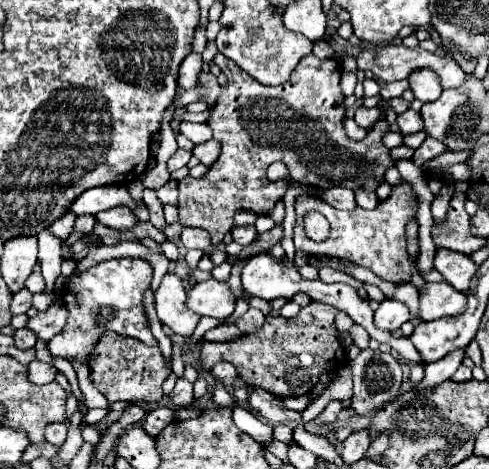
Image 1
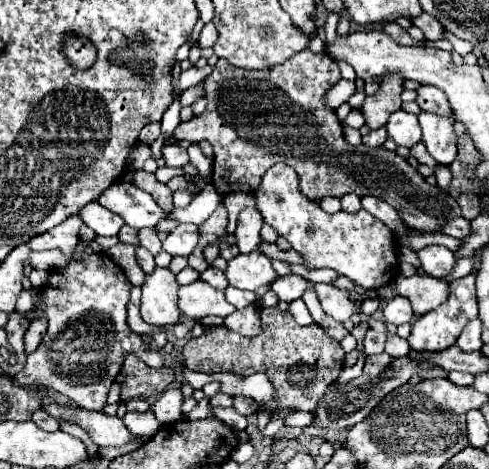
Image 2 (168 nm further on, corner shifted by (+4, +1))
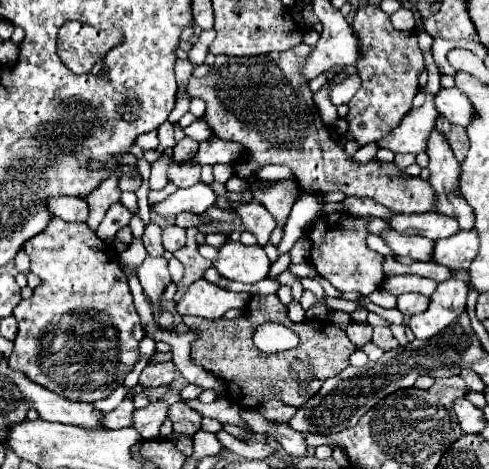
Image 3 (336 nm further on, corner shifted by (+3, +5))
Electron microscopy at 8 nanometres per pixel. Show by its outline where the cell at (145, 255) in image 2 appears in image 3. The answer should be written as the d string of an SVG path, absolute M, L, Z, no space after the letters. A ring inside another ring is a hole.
M149 223L145 227L145 233L143 233L143 243L145 243L145 249L149 255L163 255L163 245L161 245L161 227L157 223Z

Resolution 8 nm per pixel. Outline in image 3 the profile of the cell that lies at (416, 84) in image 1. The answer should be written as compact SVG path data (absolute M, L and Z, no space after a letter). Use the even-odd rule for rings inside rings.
M441 89L435 97L437 111L447 117L451 123L467 127L469 121L473 121L473 105L469 105L469 99L457 89Z

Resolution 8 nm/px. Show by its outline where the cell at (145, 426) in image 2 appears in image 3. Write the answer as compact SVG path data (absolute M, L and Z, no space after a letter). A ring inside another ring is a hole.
M127 395L113 411L105 413L105 421L103 427L107 429L123 429L123 427L131 427L133 421L131 421L131 415L133 415L135 407L133 407L133 395Z

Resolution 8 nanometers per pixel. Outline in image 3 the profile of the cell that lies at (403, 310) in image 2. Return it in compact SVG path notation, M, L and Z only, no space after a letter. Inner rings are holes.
M403 293L399 295L399 305L397 309L405 315L417 315L423 313L429 307L429 299L419 293Z

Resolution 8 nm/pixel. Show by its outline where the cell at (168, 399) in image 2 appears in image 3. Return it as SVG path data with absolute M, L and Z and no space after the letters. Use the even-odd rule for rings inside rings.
M155 401L149 403L143 409L137 409L133 413L133 427L139 431L139 435L149 441L149 439L157 439L159 437L159 427L165 421L169 411L169 403L167 401Z

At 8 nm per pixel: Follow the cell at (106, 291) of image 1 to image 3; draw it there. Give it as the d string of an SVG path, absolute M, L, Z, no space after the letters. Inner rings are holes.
M51 219L49 225L37 235L37 237L31 237L23 249L27 251L27 255L31 257L31 273L37 273L41 279L43 279L43 285L35 289L33 297L31 299L23 299L15 309L13 309L13 315L19 323L19 335L15 339L15 347L11 351L11 357L9 357L9 367L15 369L15 371L21 371L25 373L31 381L43 385L45 389L57 393L57 395L63 395L67 397L69 401L87 401L87 403L93 403L93 401L99 401L99 399L105 399L109 397L119 385L123 385L123 379L127 377L127 373L133 369L133 365L139 361L139 341L145 337L145 329L143 329L143 323L135 311L135 305L133 305L133 295L129 291L129 285L127 285L127 277L119 265L119 257L115 253L115 249L111 247L111 243L105 243L101 241L93 229L89 229L87 223L67 223L67 221L61 221L61 219Z

